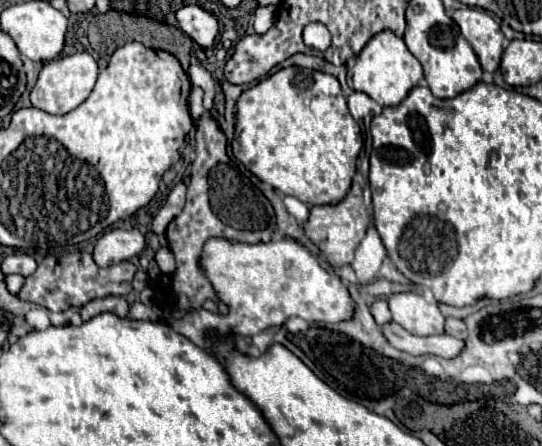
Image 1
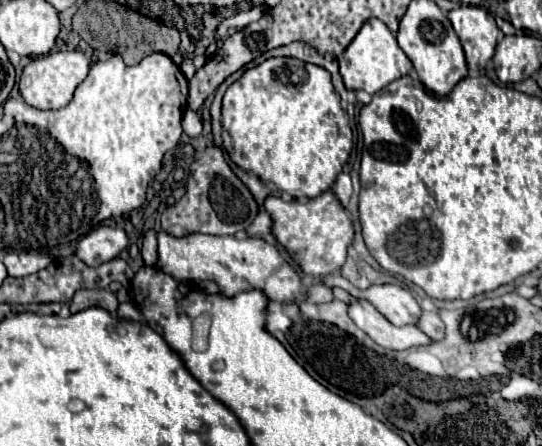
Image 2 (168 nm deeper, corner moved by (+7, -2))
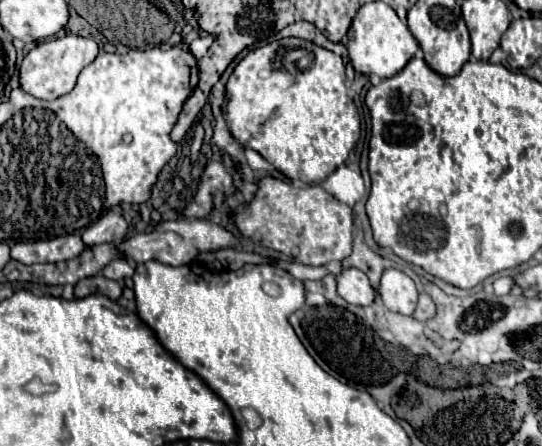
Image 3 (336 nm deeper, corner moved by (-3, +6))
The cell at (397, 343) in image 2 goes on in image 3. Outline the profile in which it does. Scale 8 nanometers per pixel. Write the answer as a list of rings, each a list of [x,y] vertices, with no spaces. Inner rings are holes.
[[[341,267],[335,275],[337,293],[353,305],[371,305],[375,291],[367,281],[367,275],[355,267]]]

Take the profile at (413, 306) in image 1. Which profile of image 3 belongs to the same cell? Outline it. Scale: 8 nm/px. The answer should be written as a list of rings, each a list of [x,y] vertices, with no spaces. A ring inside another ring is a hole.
[[[385,269],[379,281],[379,295],[387,309],[401,315],[411,315],[419,293],[413,279],[407,277],[403,271]]]

